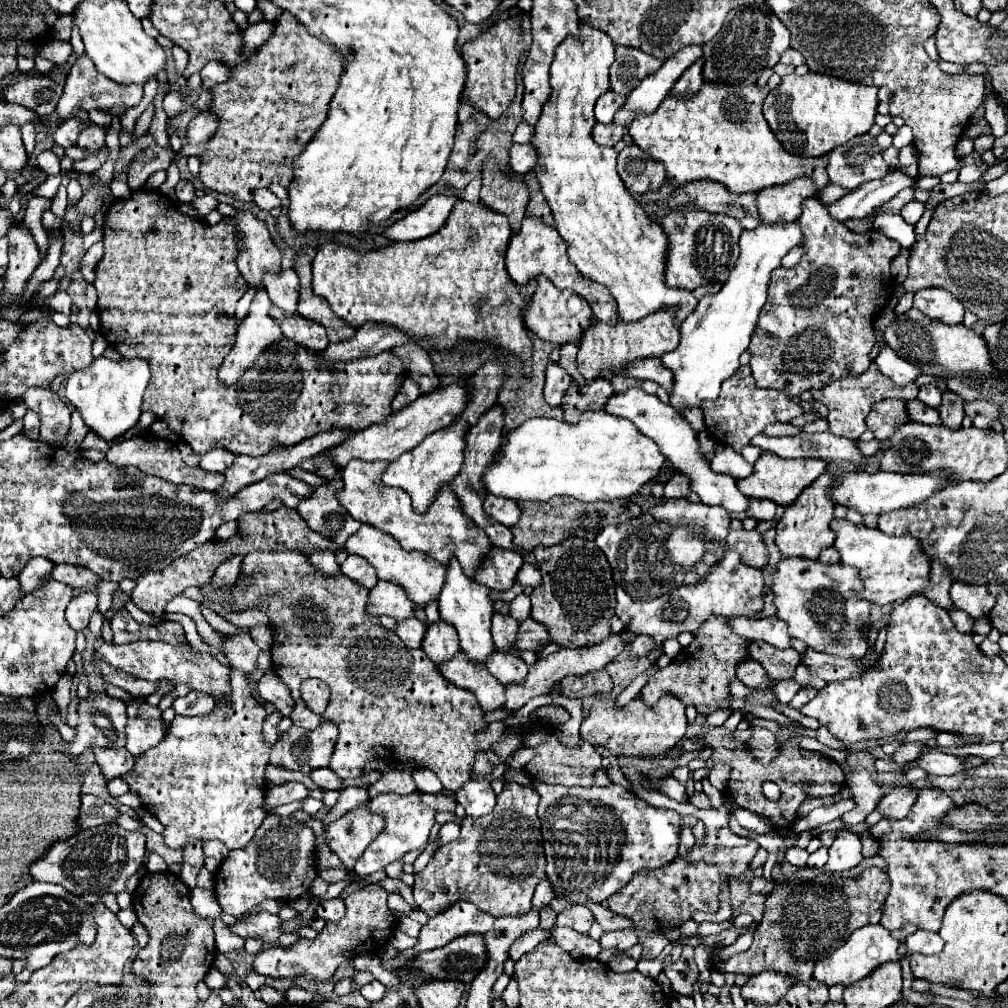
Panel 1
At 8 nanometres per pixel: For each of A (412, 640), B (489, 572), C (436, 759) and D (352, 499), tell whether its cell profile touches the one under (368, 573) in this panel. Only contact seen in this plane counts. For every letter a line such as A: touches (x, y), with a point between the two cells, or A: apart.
A: apart
B: apart
C: touches (354, 581)
D: apart

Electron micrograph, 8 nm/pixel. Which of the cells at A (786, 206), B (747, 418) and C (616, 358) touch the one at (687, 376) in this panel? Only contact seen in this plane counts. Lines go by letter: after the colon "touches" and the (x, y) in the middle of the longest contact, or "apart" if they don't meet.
A: touches (779, 222)
B: touches (712, 400)
C: touches (677, 345)

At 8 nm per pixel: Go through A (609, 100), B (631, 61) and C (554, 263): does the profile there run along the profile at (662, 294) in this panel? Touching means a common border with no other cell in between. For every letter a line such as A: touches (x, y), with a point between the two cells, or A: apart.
A: touches (595, 103)
B: touches (609, 68)
C: touches (583, 274)

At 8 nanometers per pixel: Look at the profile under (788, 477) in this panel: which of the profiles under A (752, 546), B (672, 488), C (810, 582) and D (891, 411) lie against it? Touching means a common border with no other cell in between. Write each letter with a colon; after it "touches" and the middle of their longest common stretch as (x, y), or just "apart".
A: apart
B: apart
C: apart
D: apart

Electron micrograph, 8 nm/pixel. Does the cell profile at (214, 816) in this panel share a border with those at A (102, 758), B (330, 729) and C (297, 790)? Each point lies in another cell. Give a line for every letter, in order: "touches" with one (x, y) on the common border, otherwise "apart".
A: touches (131, 769)
B: touches (269, 754)
C: touches (261, 801)

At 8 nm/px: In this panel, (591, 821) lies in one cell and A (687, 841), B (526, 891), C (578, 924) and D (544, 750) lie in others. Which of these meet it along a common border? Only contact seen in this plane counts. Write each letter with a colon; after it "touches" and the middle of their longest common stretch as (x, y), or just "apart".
A: touches (679, 840)
B: touches (540, 829)
C: touches (579, 904)
D: touches (560, 783)

